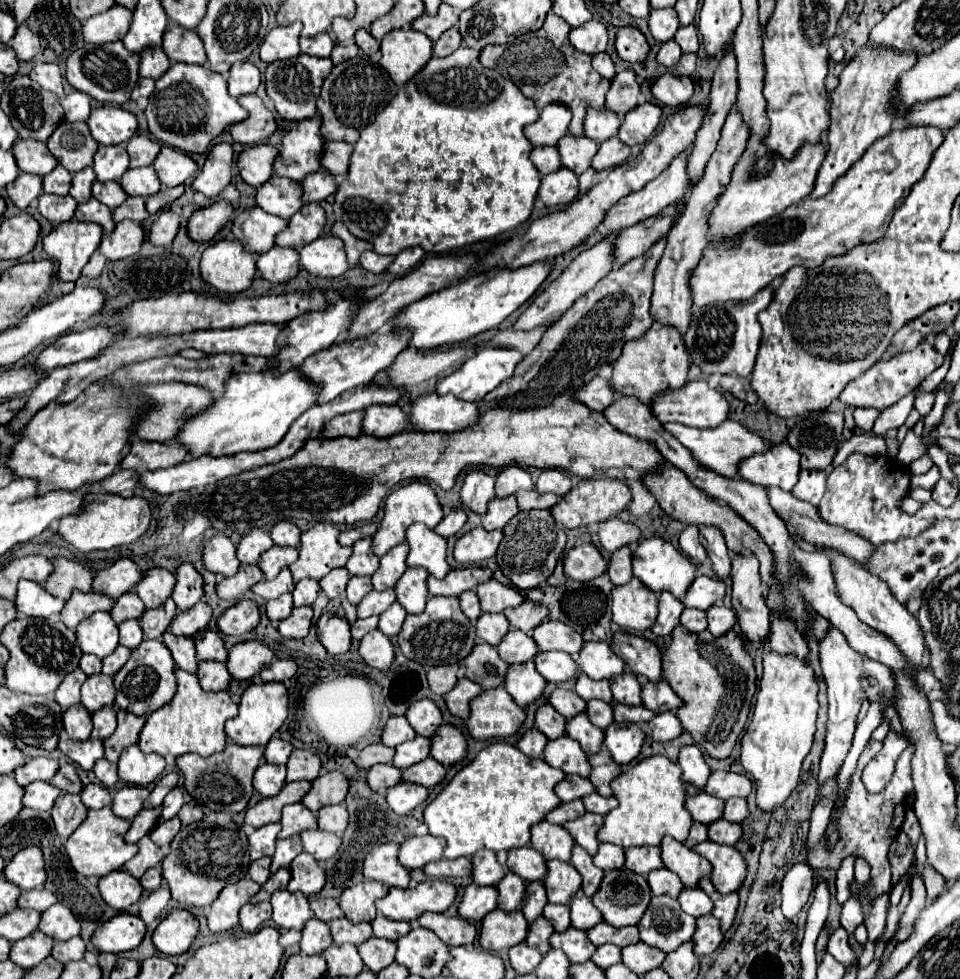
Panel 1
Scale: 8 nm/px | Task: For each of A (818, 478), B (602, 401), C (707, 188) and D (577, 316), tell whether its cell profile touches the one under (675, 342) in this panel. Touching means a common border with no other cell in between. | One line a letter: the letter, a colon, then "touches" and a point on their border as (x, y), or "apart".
A: apart
B: touches (612, 388)
C: touches (672, 327)
D: touches (632, 340)

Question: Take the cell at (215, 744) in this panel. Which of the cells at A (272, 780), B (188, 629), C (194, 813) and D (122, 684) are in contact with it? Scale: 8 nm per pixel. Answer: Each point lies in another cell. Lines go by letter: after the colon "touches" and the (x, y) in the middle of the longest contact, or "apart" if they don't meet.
A: apart
B: apart
C: apart
D: touches (171, 697)

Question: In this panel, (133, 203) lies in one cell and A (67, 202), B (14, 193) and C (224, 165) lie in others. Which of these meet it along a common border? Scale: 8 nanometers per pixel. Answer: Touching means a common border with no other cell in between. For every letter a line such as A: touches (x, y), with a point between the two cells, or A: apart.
A: apart
B: apart
C: apart

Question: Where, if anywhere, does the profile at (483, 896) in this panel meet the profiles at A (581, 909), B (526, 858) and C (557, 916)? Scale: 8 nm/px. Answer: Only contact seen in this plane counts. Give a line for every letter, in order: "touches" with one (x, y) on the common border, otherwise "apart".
A: apart
B: apart
C: apart

